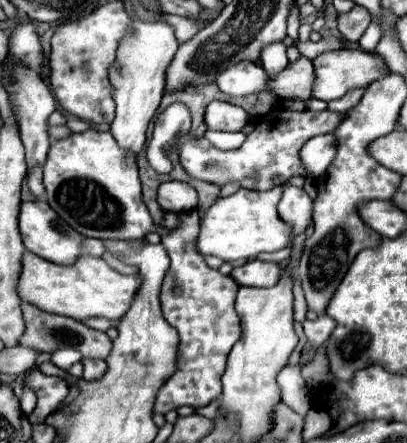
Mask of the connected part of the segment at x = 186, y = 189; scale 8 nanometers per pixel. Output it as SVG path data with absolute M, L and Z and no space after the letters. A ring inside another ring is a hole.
M170 181L158 187L158 203L168 213L192 211L198 205L198 193L188 183Z

